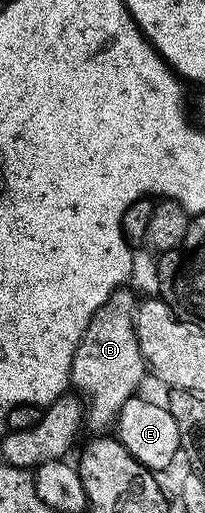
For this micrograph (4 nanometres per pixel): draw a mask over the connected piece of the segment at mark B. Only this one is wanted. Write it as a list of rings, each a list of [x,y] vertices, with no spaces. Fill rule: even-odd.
[[[119,287],[103,305],[92,315],[80,343],[76,347],[76,355],[72,359],[70,385],[78,388],[84,402],[84,425],[94,435],[115,424],[120,407],[129,397],[139,392],[138,384],[142,376],[147,376],[146,361],[136,339],[134,330],[134,310],[136,296],[130,287]]]

